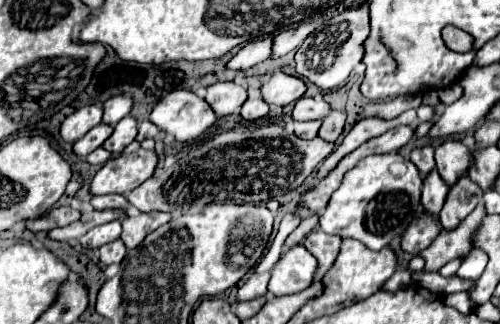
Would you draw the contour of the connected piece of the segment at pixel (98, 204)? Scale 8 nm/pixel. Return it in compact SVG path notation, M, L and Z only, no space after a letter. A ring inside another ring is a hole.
M122 194L94 196L92 198L92 206L96 210L122 210L122 212L130 210L130 204L128 204L128 200Z

